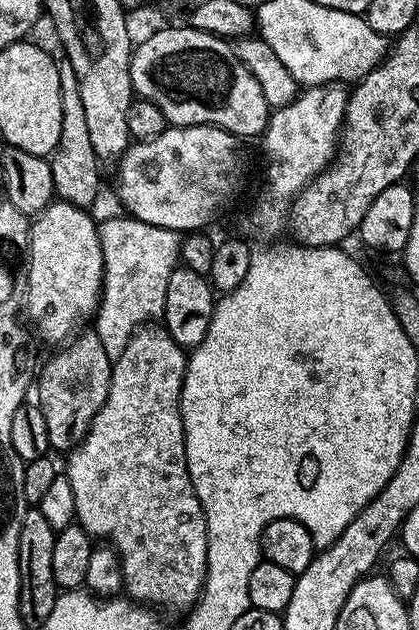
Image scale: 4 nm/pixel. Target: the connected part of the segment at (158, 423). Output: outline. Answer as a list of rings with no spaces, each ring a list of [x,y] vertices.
[[[146,324],[136,330],[123,354],[113,362],[107,400],[103,404],[103,408],[99,408],[99,412],[89,429],[88,436],[74,450],[68,451],[69,471],[67,471],[67,477],[71,484],[71,493],[75,496],[76,525],[83,527],[88,532],[90,538],[104,540],[116,550],[123,568],[124,593],[132,601],[144,604],[149,608],[162,606],[165,610],[186,609],[185,611],[188,611],[190,608],[196,607],[197,600],[201,597],[201,592],[205,588],[209,533],[205,523],[205,513],[199,504],[199,496],[191,484],[191,476],[189,475],[187,460],[185,459],[185,433],[183,432],[183,420],[181,419],[181,389],[185,379],[186,361],[186,350],[179,344],[175,344],[175,340],[171,338],[164,325]]]

